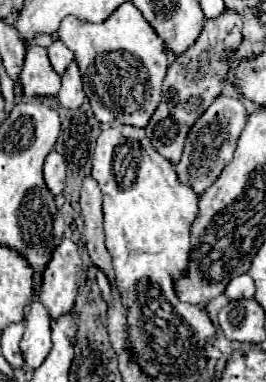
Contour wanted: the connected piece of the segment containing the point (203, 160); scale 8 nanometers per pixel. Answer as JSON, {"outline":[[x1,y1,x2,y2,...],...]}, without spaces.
{"outline":[[218,96,208,108,206,112,194,122,194,126,190,128,188,136,186,136,186,144,184,144,184,152,182,152,182,160,176,164,176,172,178,172,178,180,186,186,190,186,198,196,210,186,214,184,214,180,220,176,220,172,224,170,224,166,232,160,234,150,236,150,236,142,240,138,240,132,246,126,246,118,248,112,242,104,242,100,238,98,228,98,228,96]]}

